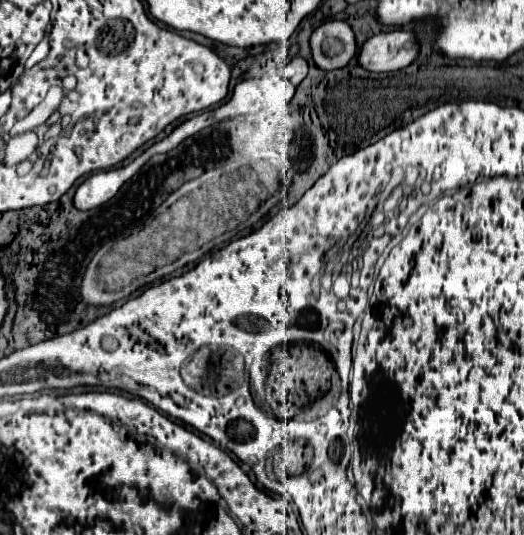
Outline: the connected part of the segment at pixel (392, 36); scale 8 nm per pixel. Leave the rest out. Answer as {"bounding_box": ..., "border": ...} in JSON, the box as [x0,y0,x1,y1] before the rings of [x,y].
{"bounding_box":[359,29,419,73],"border":[[[395,29],[371,37],[359,51],[361,67],[375,73],[389,73],[409,67],[419,55],[413,31]]]}

